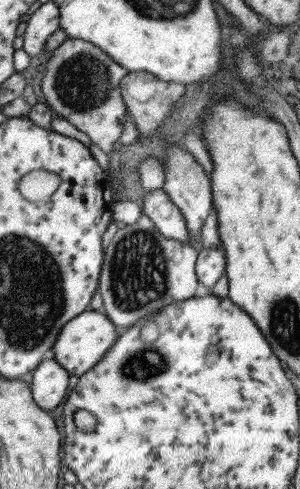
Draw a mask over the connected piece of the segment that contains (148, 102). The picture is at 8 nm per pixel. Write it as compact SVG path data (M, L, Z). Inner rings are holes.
M128 71L122 79L120 79L119 87L121 87L121 97L126 104L127 115L130 119L140 137L150 137L152 133L156 133L159 125L164 123L164 119L172 113L174 103L184 95L185 85L173 83L174 81L160 81L154 75L142 71Z

